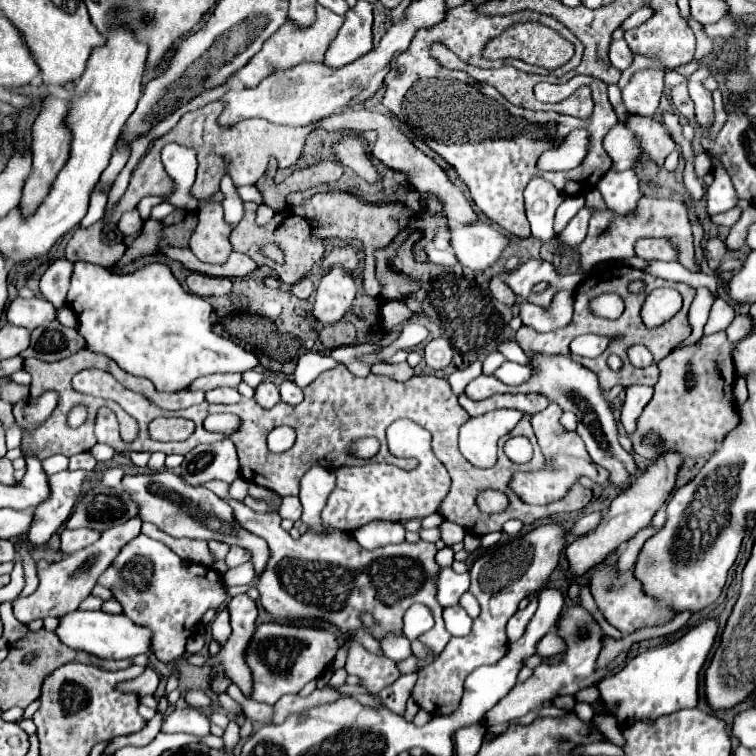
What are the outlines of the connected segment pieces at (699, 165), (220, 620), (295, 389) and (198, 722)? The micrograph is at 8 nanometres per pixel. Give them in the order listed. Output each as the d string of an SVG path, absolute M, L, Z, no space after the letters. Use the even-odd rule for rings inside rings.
M706 153L694 155L694 173L696 173L696 177L704 177L704 175L710 173L710 171L712 171L712 163L710 163L710 159L706 157Z
M222 609L222 611L216 615L216 619L212 621L212 639L218 641L220 647L224 647L226 641L228 641L228 637L230 637L230 631L232 631L232 629L230 629L228 611Z
M286 379L280 383L280 397L284 403L300 403L300 393L302 389L294 381Z
M194 707L174 709L162 721L160 731L162 733L192 733L192 735L204 737L204 735L210 735L210 719L204 713L204 709L194 709Z

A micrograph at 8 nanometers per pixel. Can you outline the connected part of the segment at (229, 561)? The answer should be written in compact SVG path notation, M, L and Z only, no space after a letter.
M230 547L230 553L224 559L224 563L228 565L228 569L238 567L238 565L242 565L246 561L250 561L250 553L246 549L242 549L242 547Z

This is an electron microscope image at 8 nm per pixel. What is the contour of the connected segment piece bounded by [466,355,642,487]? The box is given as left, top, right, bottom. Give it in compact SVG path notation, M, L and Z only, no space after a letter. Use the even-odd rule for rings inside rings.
M538 355L530 361L530 367L538 367L538 371L532 373L532 379L524 385L510 387L510 385L502 385L502 381L498 381L496 377L480 375L466 387L466 395L474 401L480 401L480 399L488 399L496 393L542 393L550 401L556 401L564 411L570 409L570 411L576 413L576 417L578 417L576 433L586 443L586 449L588 449L592 461L610 471L610 477L608 477L610 485L614 485L614 487L632 485L632 481L642 471L638 469L632 453L624 451L618 443L616 421L614 421L614 415L612 415L612 409L610 409L608 401L604 399L604 393L598 387L596 375L592 371L588 371L586 367L574 363L570 357L562 357L562 355L556 355L556 357Z

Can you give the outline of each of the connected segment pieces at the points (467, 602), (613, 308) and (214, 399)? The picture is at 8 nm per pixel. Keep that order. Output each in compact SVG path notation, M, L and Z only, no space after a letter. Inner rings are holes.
M466 593L466 595L462 595L462 599L460 599L460 605L466 609L466 613L472 617L472 619L476 619L478 617L478 601L470 595L470 593Z
M600 295L590 303L592 313L600 315L600 317L608 317L608 319L616 319L618 315L622 315L624 311L624 303L620 297L616 295Z
M218 387L218 389L212 389L206 393L206 401L208 403L238 403L240 401L240 393L232 387Z

